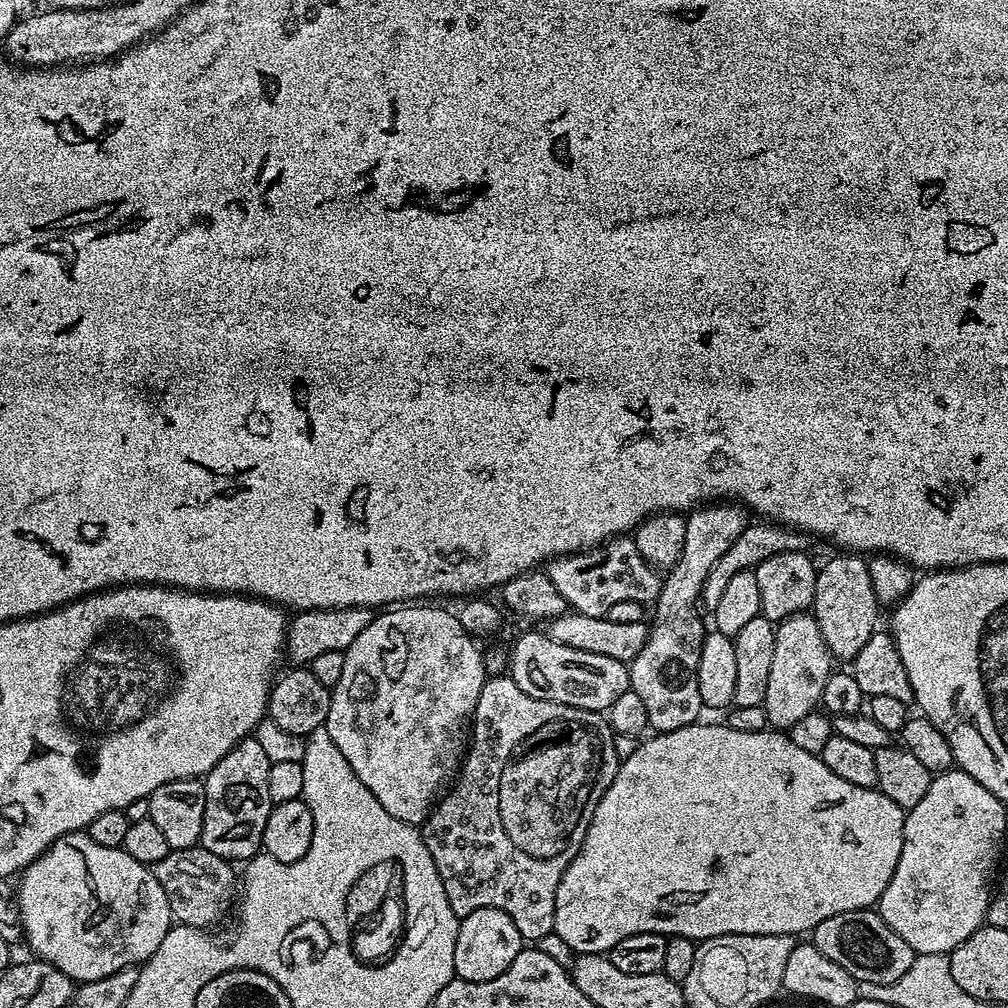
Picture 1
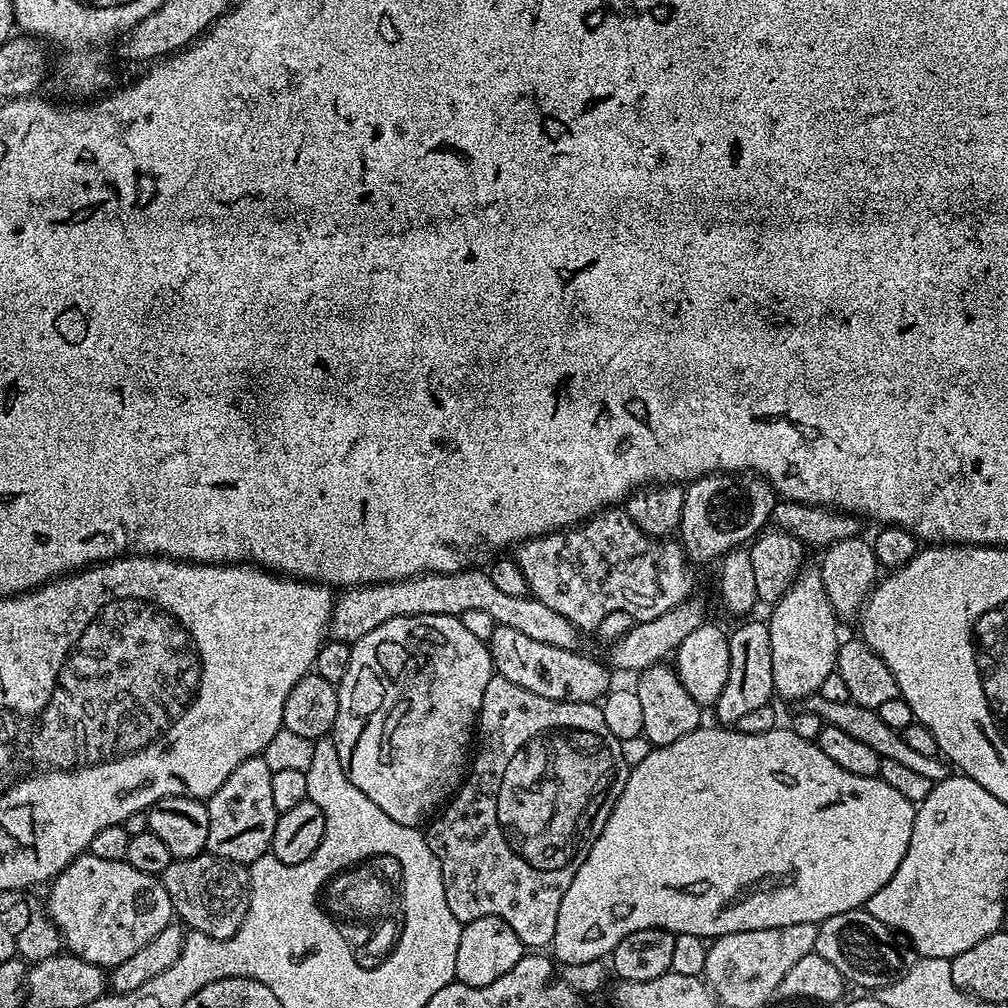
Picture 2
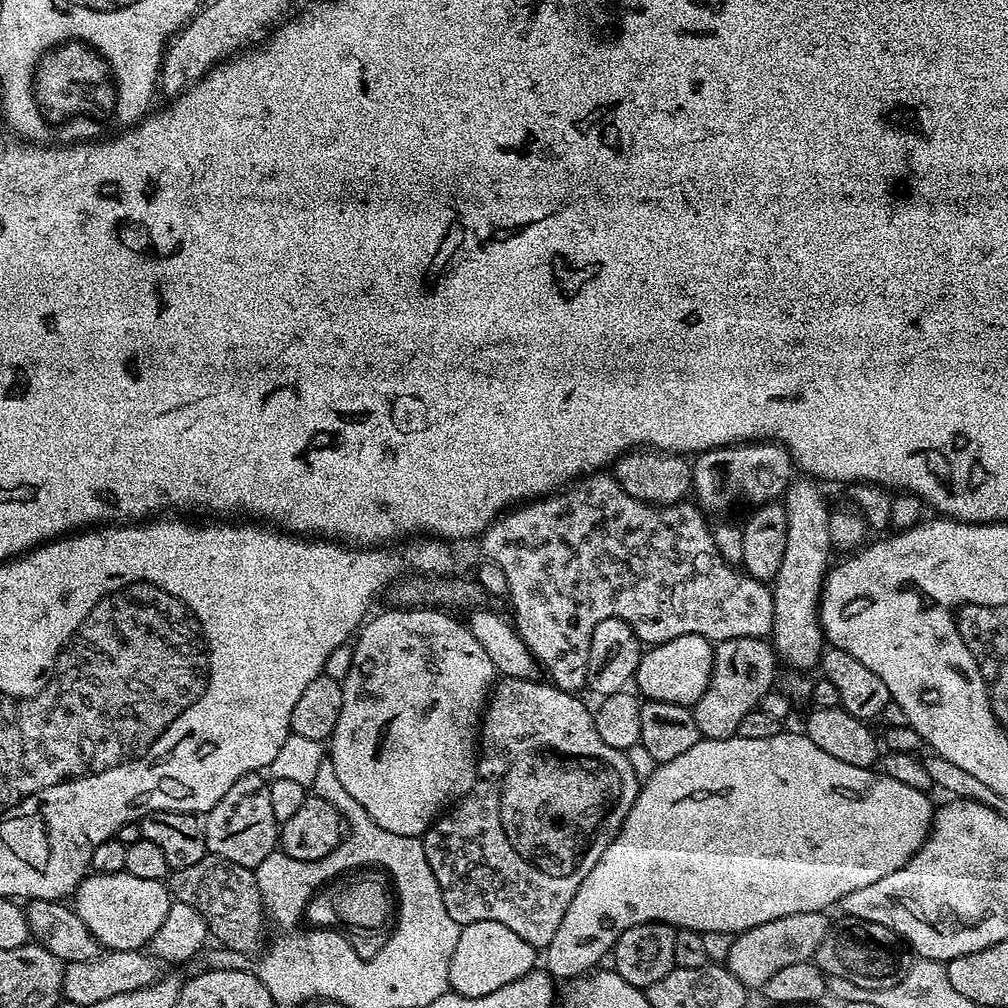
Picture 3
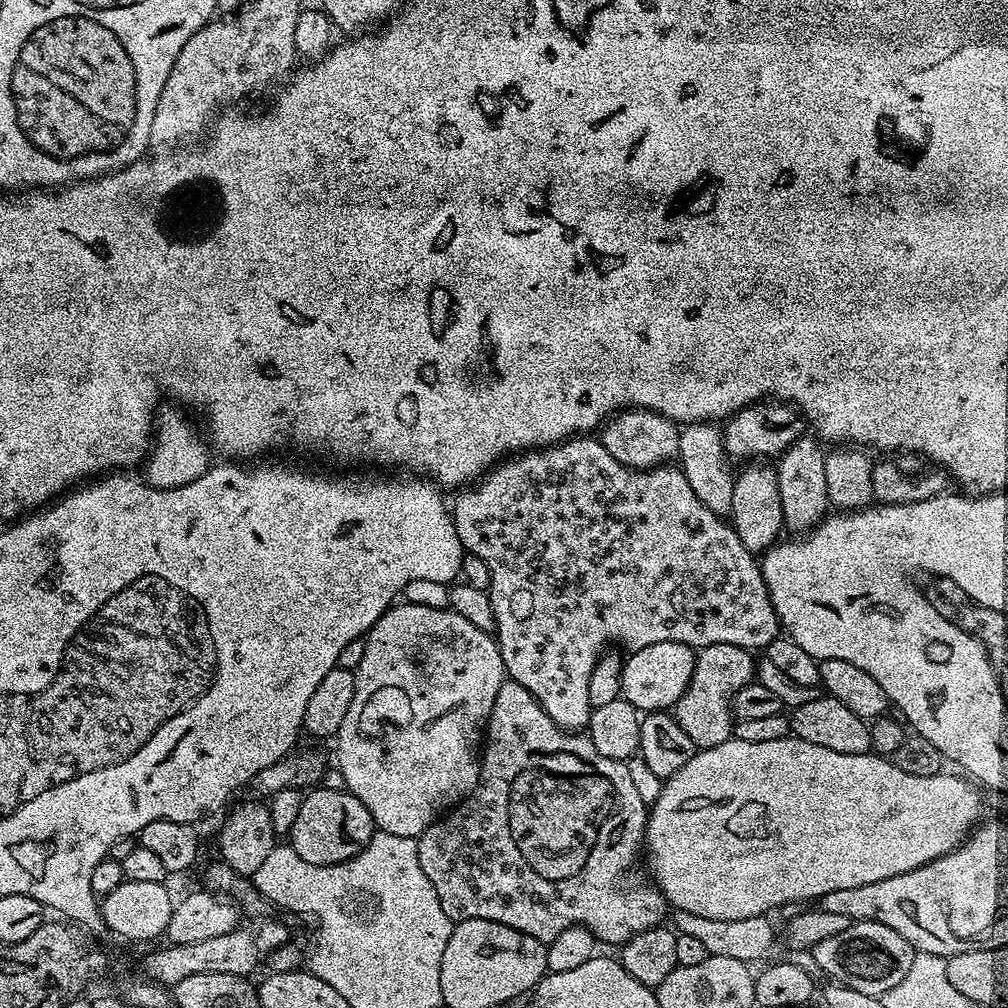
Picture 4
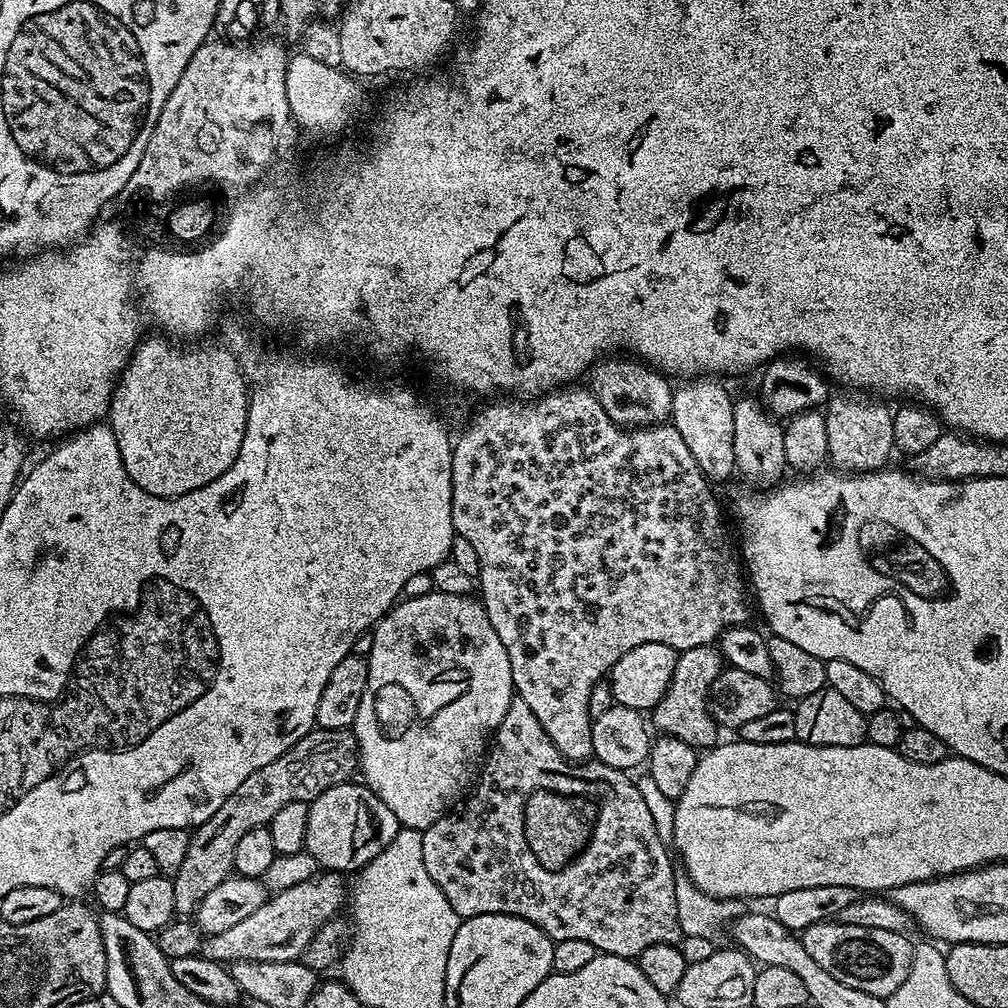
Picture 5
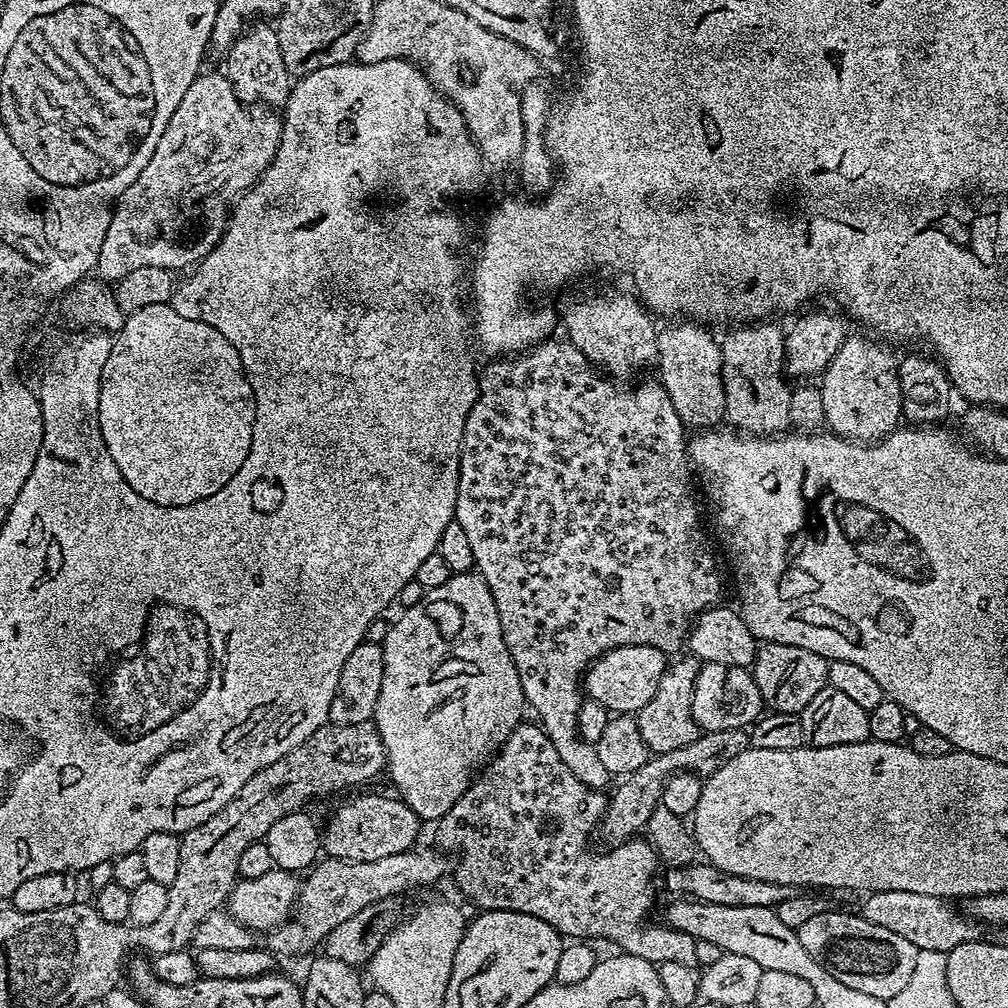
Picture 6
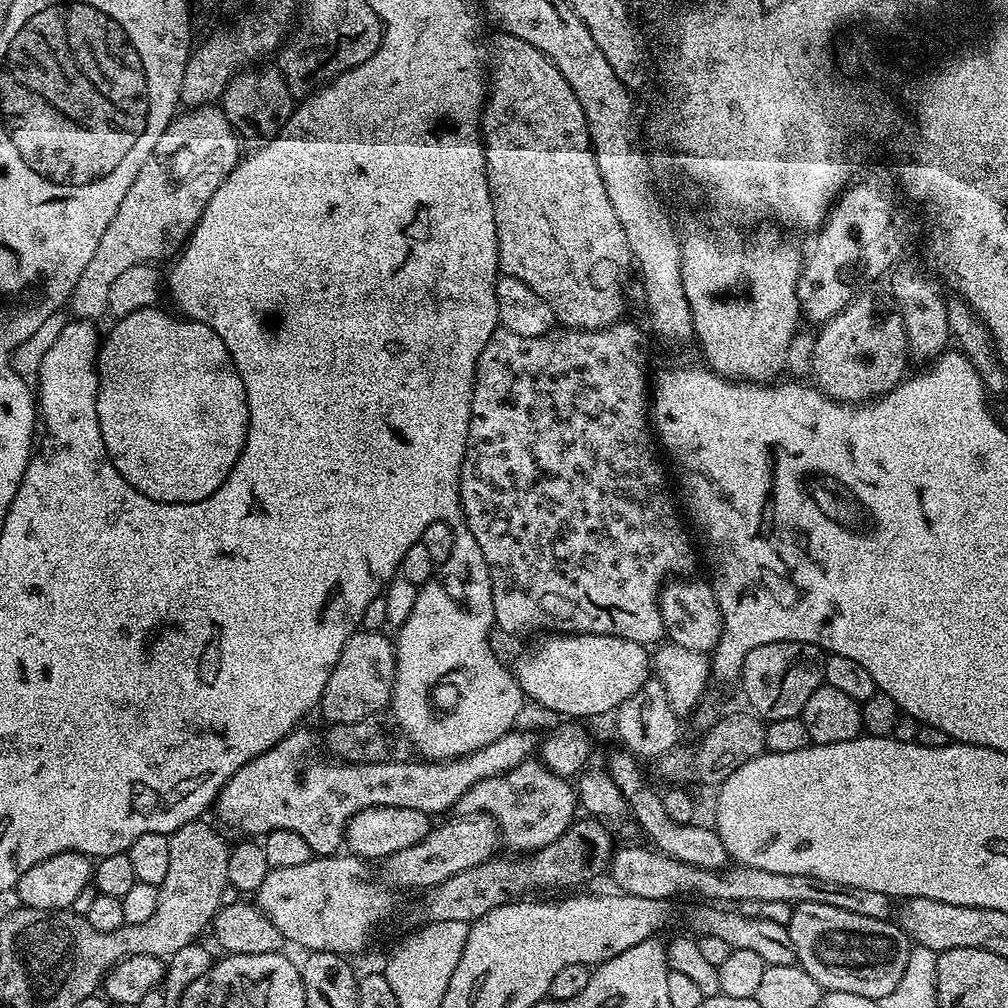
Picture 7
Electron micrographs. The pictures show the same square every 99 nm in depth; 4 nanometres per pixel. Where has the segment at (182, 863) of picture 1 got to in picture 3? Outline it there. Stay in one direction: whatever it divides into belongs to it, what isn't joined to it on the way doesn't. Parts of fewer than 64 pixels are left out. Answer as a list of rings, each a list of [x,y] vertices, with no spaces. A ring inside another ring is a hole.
[[[206,854],[194,866],[173,869],[168,879],[175,901],[198,910],[207,922],[209,935],[228,951],[250,956],[260,946],[266,913],[255,871],[248,867]]]

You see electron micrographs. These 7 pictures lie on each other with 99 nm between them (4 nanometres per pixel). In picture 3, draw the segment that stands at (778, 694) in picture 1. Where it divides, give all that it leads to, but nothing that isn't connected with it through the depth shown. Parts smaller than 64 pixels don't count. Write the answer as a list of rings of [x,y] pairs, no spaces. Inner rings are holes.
[[[796,478],[784,492],[786,554],[782,554],[782,566],[778,566],[778,574],[770,584],[774,598],[770,643],[787,667],[801,670],[815,669],[826,647],[824,632],[820,629],[820,591],[824,589],[834,545],[830,534],[830,507],[820,488],[823,487],[811,478]]]

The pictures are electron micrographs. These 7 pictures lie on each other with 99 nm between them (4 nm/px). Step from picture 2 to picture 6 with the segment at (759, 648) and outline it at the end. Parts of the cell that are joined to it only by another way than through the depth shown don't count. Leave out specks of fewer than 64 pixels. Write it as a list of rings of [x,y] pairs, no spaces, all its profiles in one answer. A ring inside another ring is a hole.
[[[684,654],[676,659],[680,658],[681,660],[676,660],[673,664],[671,661],[665,667],[662,682],[658,682],[658,690],[654,690],[654,698],[650,698],[650,702],[646,702],[646,706],[642,706],[634,716],[642,741],[652,754],[688,746],[701,735],[700,727],[692,717],[694,682],[700,673],[701,661],[691,654]]]

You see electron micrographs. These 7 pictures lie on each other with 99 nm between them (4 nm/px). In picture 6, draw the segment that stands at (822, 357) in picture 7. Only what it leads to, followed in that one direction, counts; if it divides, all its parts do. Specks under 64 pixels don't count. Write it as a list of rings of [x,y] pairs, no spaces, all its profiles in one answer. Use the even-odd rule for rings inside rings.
[[[845,335],[840,349],[830,358],[818,387],[822,394],[824,424],[838,436],[857,442],[875,442],[896,431],[902,420],[903,394],[897,357],[868,336]]]

